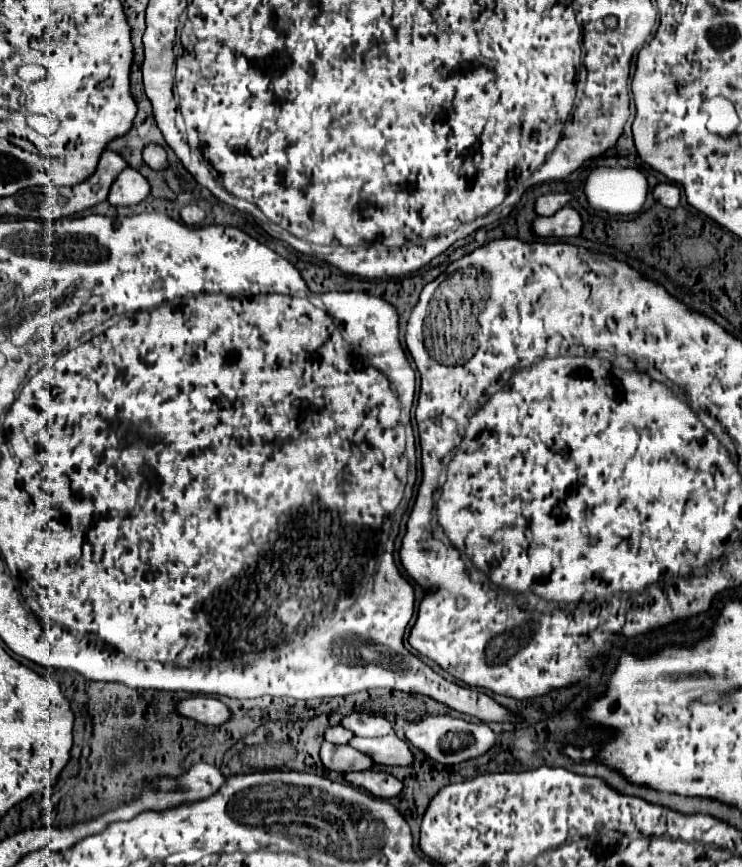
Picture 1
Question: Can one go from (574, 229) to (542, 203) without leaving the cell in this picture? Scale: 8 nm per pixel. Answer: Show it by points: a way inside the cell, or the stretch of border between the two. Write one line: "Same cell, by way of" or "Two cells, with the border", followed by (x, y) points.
Two cells, with the border (538, 216), (553, 216), (557, 211), (559, 211), (559, 209), (571, 205)

